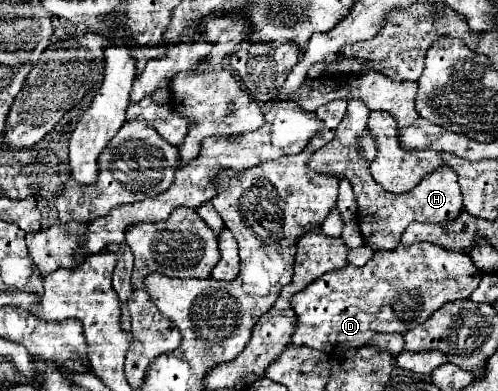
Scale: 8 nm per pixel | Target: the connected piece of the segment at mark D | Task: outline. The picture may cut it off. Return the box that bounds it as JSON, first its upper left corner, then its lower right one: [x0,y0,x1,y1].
[290,243,482,353]

